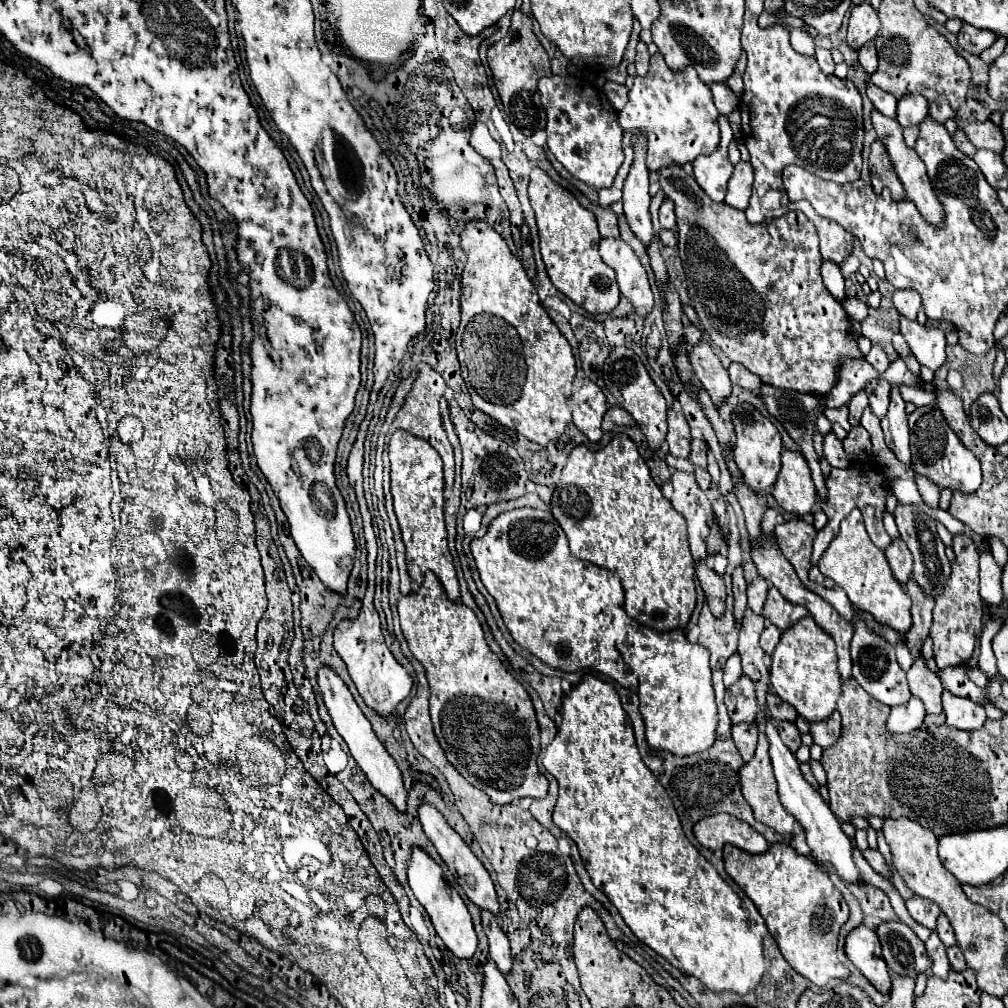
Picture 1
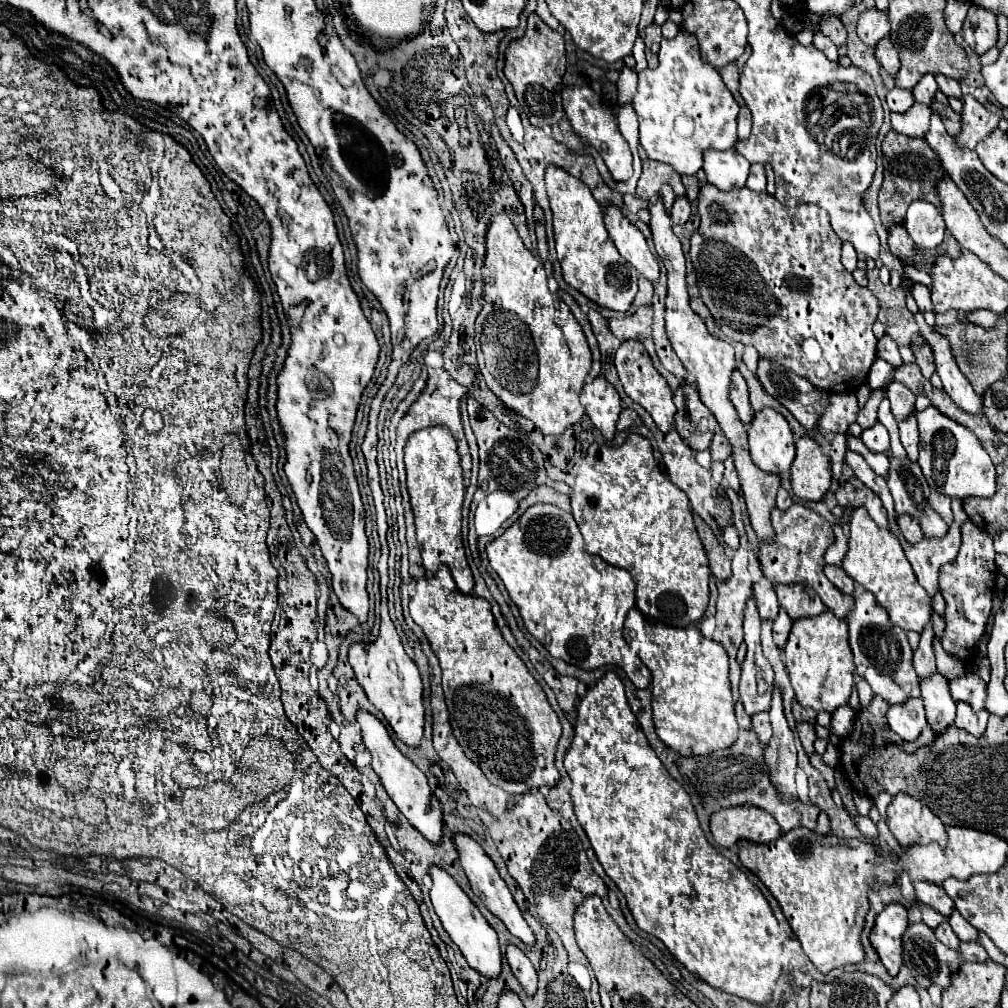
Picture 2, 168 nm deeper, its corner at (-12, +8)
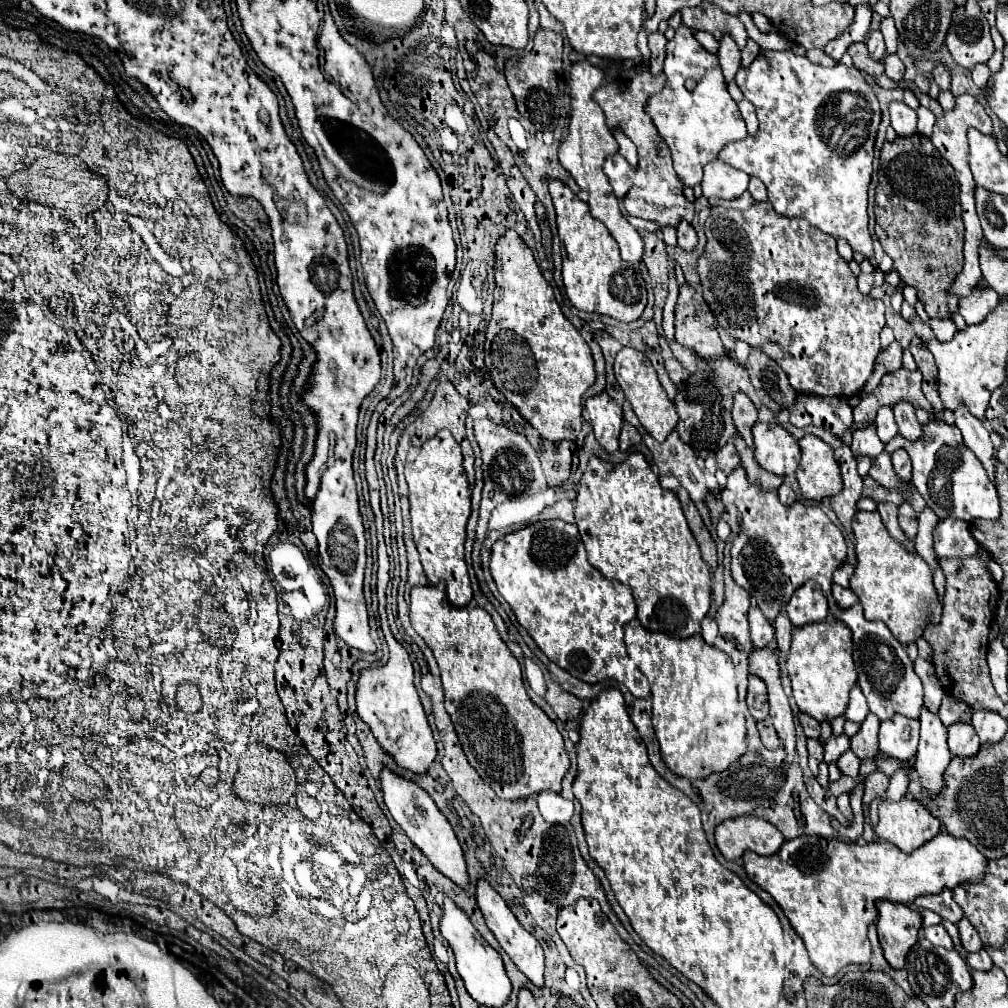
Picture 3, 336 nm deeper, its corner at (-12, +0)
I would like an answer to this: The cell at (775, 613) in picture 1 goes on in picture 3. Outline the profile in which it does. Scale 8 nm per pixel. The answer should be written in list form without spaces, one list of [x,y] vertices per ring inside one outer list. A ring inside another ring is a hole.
[[[812,581],[796,589],[796,595],[792,595],[784,609],[794,627],[804,627],[808,623],[824,621],[828,617],[828,601]]]

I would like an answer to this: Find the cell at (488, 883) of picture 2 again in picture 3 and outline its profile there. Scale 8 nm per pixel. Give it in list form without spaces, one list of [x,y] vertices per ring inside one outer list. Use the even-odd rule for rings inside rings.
[[[480,879],[480,883],[476,885],[476,901],[478,907],[484,915],[484,921],[488,925],[488,929],[494,933],[494,937],[498,939],[500,947],[510,955],[510,959],[516,963],[516,967],[534,983],[534,985],[542,985],[542,973],[544,973],[544,955],[542,955],[542,947],[540,943],[534,939],[534,935],[530,935],[514,917],[514,913],[508,909],[506,901],[500,897],[498,891],[494,891],[490,887],[490,883],[484,883],[484,879]]]

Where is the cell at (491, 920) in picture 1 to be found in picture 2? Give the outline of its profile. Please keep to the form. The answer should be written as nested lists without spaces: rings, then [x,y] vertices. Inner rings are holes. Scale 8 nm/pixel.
[[[508,945],[506,959],[508,959],[508,965],[510,965],[514,977],[526,991],[526,995],[534,995],[538,989],[538,981],[536,981],[536,971],[534,971],[532,963],[526,959],[526,955],[516,945]]]

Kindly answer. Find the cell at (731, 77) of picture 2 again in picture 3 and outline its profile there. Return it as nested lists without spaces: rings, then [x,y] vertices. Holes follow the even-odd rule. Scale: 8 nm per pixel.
[[[724,35],[724,39],[720,41],[718,59],[720,59],[724,79],[732,81],[740,69],[740,49],[736,47],[736,43],[732,43],[732,39],[728,35]]]

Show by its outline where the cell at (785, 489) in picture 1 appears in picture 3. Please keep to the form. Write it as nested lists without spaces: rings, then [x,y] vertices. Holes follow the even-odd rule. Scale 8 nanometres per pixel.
[[[814,435],[802,437],[800,449],[802,459],[798,463],[796,479],[802,497],[808,501],[822,501],[840,493],[842,477],[832,449]]]

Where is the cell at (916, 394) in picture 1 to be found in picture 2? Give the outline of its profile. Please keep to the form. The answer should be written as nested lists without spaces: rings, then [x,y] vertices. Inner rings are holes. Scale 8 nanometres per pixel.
[[[876,359],[876,363],[870,369],[870,375],[868,375],[868,385],[872,389],[882,389],[890,381],[892,371],[894,371],[894,367],[890,363],[886,363],[882,359]]]

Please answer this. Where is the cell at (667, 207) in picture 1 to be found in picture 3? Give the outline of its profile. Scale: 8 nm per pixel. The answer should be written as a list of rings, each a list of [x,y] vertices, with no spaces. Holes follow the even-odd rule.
[[[682,219],[676,229],[678,229],[678,245],[680,245],[684,251],[692,251],[692,249],[696,247],[696,243],[698,243],[698,237],[696,237],[694,227],[692,227],[688,221]]]

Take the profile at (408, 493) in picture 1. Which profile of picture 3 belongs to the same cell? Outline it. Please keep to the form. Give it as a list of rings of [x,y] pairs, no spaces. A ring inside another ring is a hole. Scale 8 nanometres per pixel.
[[[438,431],[428,439],[416,459],[406,461],[406,483],[410,497],[410,515],[414,543],[420,553],[426,577],[432,583],[444,581],[446,595],[454,607],[464,607],[472,601],[472,587],[464,563],[466,521],[470,517],[470,489],[462,469],[462,451],[458,441],[448,431]]]

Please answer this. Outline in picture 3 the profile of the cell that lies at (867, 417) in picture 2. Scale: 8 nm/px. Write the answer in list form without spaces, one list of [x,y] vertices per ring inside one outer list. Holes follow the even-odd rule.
[[[874,425],[858,427],[854,431],[854,441],[850,447],[852,447],[854,455],[860,453],[860,455],[870,455],[870,457],[876,457],[884,451],[884,443],[878,439]]]

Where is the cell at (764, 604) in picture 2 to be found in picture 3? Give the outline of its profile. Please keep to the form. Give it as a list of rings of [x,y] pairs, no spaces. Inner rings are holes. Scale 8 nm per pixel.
[[[756,605],[750,607],[748,619],[750,619],[750,637],[754,647],[770,645],[770,641],[774,639],[774,627],[772,623],[768,623],[768,619],[764,619],[764,613]]]

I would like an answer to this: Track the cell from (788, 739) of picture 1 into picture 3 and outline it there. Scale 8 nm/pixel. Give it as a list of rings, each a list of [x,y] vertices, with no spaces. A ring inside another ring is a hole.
[[[808,739],[808,765],[814,775],[818,775],[818,765],[822,761],[822,741],[818,739]]]

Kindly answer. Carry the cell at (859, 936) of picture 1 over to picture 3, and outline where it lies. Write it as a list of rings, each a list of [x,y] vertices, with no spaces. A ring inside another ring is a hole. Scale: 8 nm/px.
[[[878,901],[876,907],[878,907],[876,929],[880,945],[884,949],[884,957],[894,969],[902,969],[908,949],[918,939],[922,917],[910,911],[906,905],[894,901]]]

